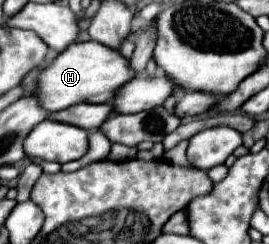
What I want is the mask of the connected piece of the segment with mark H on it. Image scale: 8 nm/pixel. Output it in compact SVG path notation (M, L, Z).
M87 41L87 43L73 43L69 45L49 67L45 67L39 75L39 89L37 97L39 103L49 111L63 111L77 103L109 103L113 93L135 77L129 59L107 45Z

